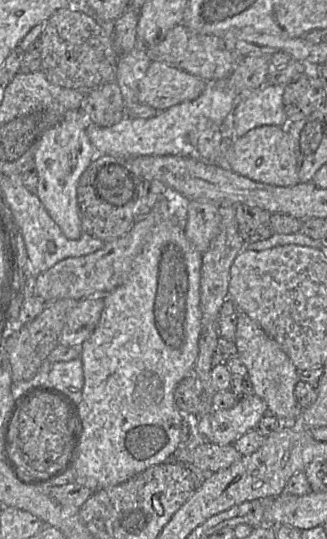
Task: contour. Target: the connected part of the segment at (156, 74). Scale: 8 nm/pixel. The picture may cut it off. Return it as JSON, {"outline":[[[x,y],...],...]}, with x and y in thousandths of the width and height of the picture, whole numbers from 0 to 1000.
{"outline":[[[468,113],[425,154],[419,189],[483,206],[602,182],[633,152],[505,115]]]}

